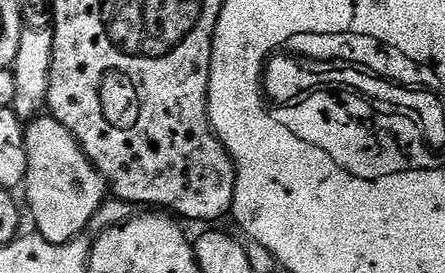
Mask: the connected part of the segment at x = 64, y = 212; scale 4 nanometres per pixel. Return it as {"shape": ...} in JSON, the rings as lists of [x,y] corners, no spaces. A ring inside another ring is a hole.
{"shape":[[[40,116],[26,123],[25,156],[27,157],[27,206],[31,209],[34,229],[49,244],[74,242],[91,226],[93,216],[108,197],[106,182],[84,156],[80,144],[55,118]]]}

